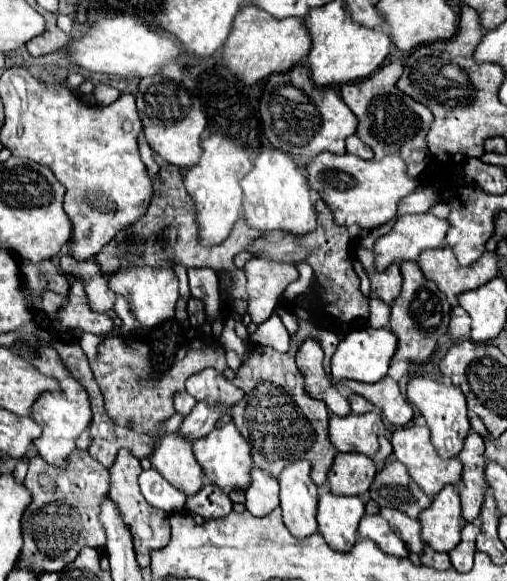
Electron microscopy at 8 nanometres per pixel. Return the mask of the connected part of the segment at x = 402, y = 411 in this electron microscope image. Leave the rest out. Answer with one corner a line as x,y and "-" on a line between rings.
385,376
383,380
375,384
365,384
365,382
355,382
355,380
341,380
339,386
349,388
355,394
365,396
375,404
375,408
393,424
393,426
405,426
413,418
413,408
411,404
403,398
399,384

